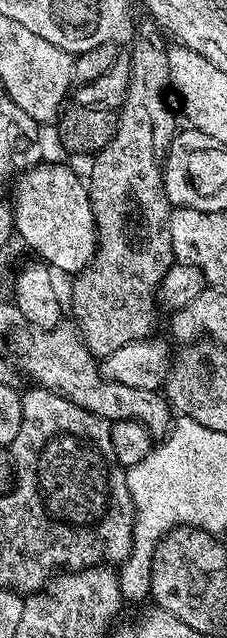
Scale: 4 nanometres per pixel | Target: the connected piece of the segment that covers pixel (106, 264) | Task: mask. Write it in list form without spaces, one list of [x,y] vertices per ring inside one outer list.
[[[138,44],[132,48],[130,52],[130,88],[126,91],[126,98],[120,105],[120,111],[117,113],[118,129],[112,138],[112,142],[108,142],[108,146],[104,146],[104,150],[100,150],[93,157],[94,165],[90,168],[90,180],[88,176],[88,187],[90,189],[90,201],[92,202],[92,214],[94,215],[94,228],[98,231],[98,249],[95,250],[94,256],[90,259],[88,265],[83,272],[77,273],[73,277],[74,285],[70,288],[70,300],[68,296],[68,308],[74,311],[72,317],[73,323],[82,338],[85,340],[88,350],[93,352],[95,357],[101,358],[112,354],[116,350],[120,350],[120,346],[124,346],[133,340],[144,340],[151,335],[150,332],[154,328],[154,308],[156,309],[156,293],[158,284],[164,278],[166,271],[175,263],[174,251],[172,250],[172,242],[170,241],[170,214],[172,205],[166,198],[166,191],[162,185],[162,174],[164,171],[164,160],[166,153],[170,150],[170,144],[174,141],[176,135],[176,127],[174,128],[174,116],[166,109],[166,96],[162,91],[171,87],[170,83],[170,60],[167,49],[161,48],[158,44]]]

